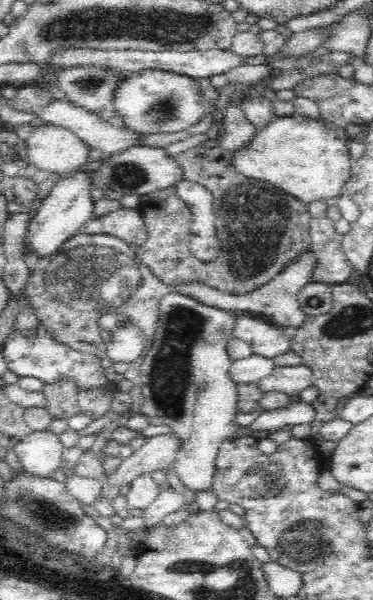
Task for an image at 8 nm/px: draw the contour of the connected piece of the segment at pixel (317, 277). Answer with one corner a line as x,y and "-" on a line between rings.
325,214
320,217
313,217
310,220
310,250
316,256
316,267
313,278
317,282
336,285
348,282
351,276
355,275
352,264
342,251
344,236
335,231
335,224

